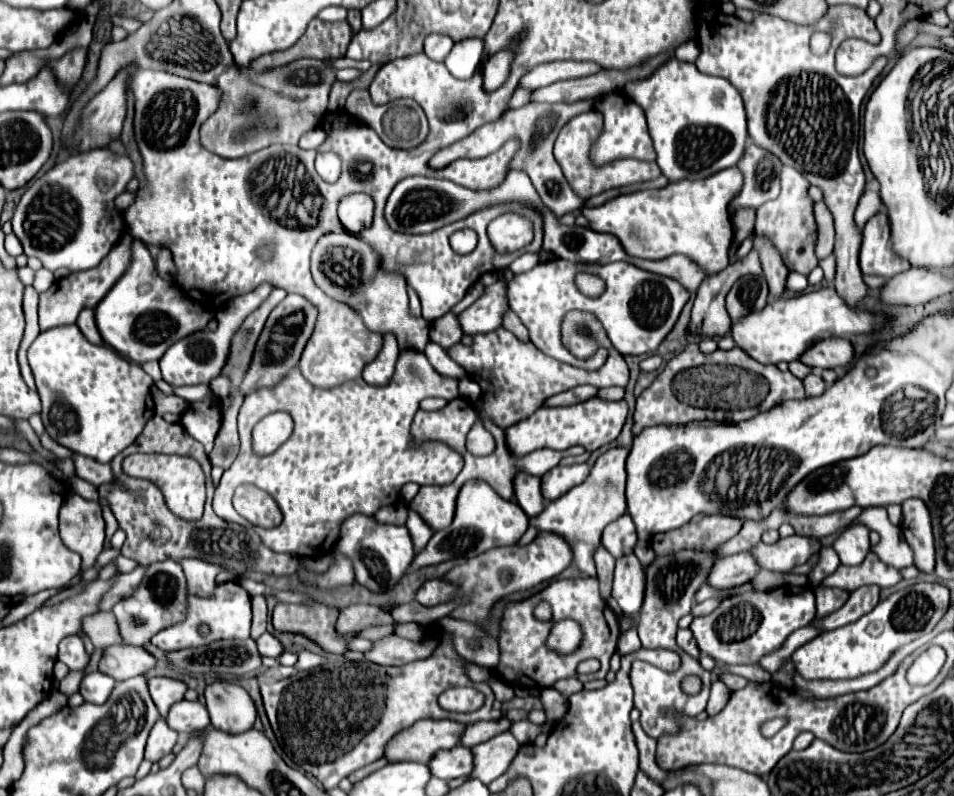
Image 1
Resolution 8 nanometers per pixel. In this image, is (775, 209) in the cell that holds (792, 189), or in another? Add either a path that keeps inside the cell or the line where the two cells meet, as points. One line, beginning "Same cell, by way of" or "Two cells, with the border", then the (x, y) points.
Same cell, by way of (786, 203)

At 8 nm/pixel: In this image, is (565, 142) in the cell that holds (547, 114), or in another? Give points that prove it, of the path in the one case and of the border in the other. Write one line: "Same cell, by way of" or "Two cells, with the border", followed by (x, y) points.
Two cells, with the border (587, 199), (578, 196), (568, 180), (566, 180), (560, 164), (553, 155), (553, 145), (560, 130), (572, 118), (591, 109)

